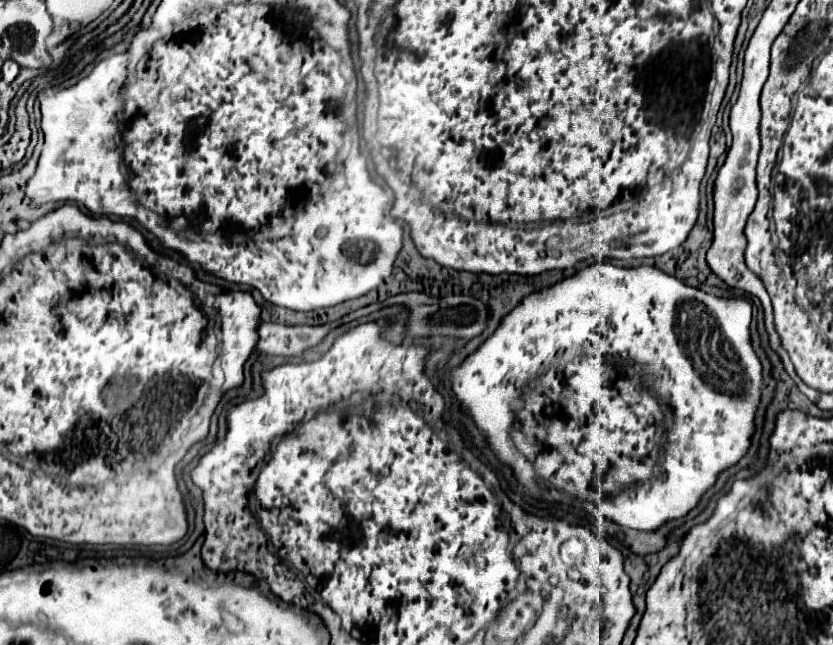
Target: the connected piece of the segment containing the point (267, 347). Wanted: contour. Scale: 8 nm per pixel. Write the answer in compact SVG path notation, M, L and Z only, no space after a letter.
M261 323L259 325L261 341L257 345L257 351L267 355L295 357L317 347L325 339L327 331L329 331L329 325L289 327L289 325L277 325L277 323Z

